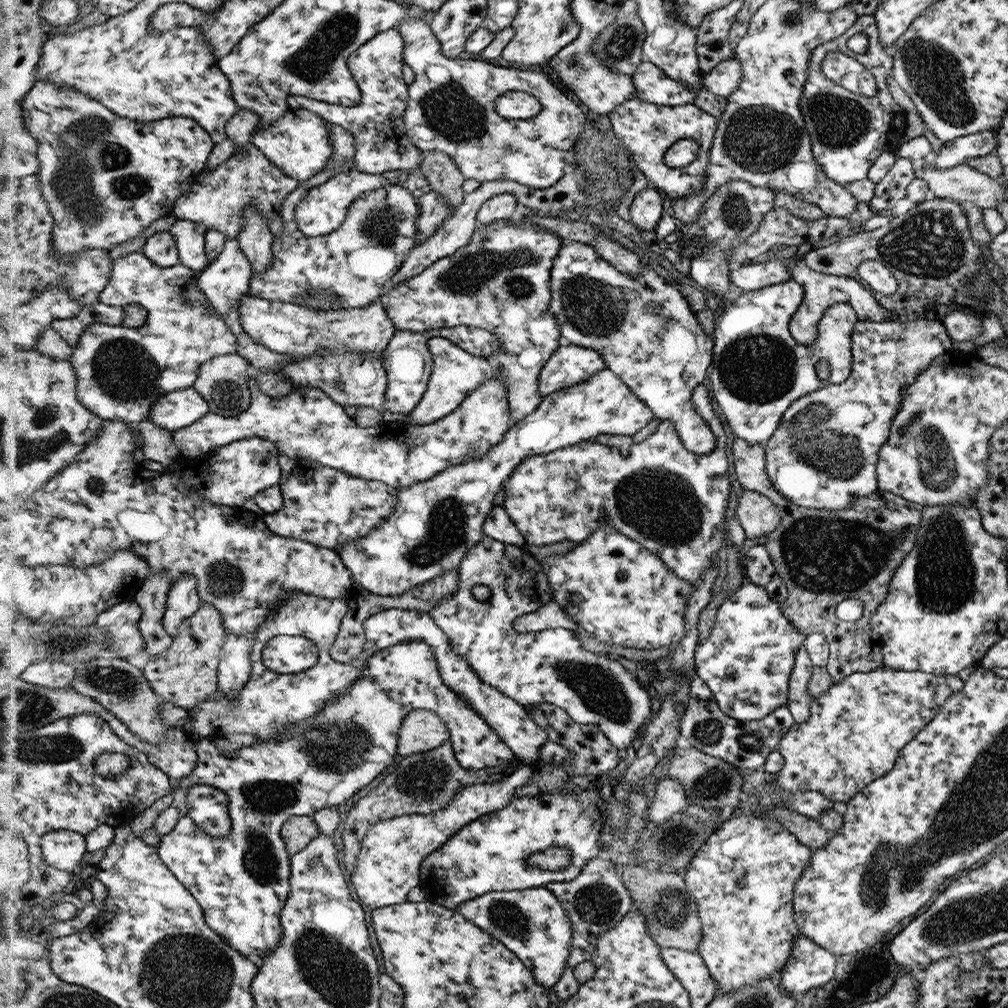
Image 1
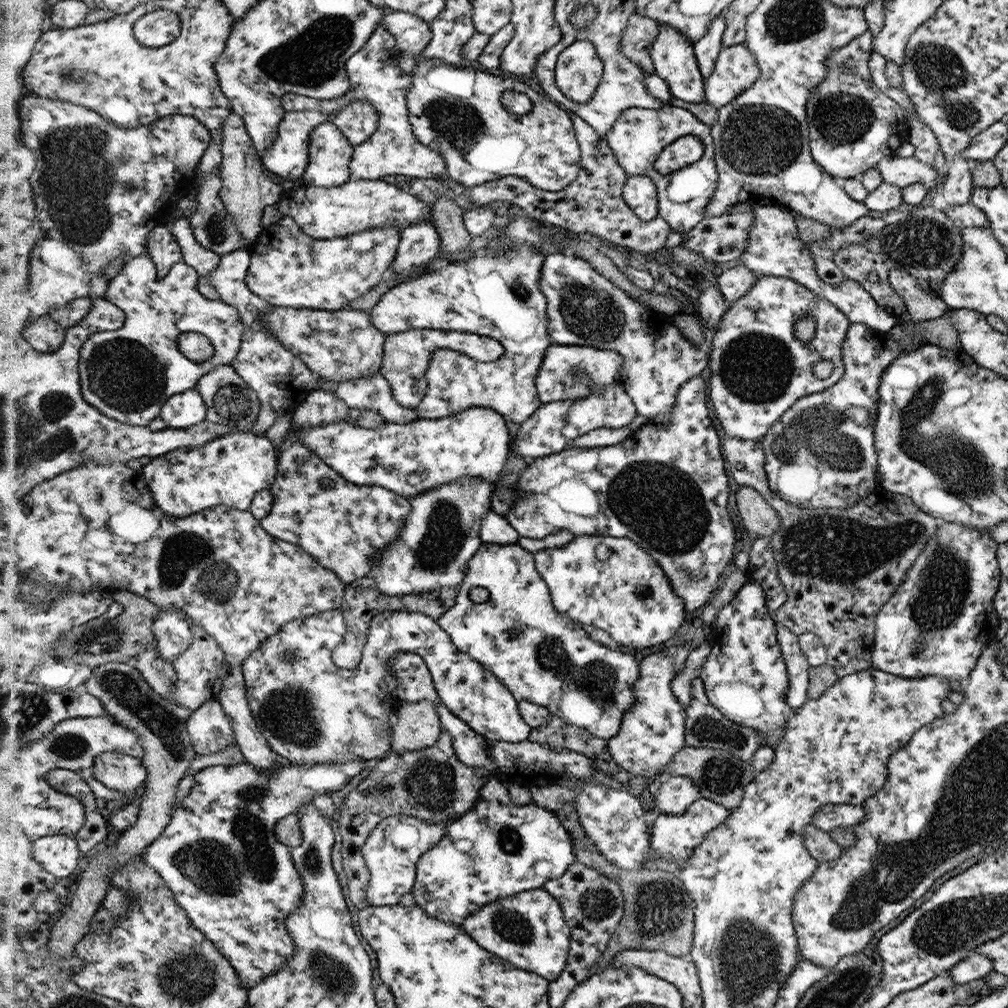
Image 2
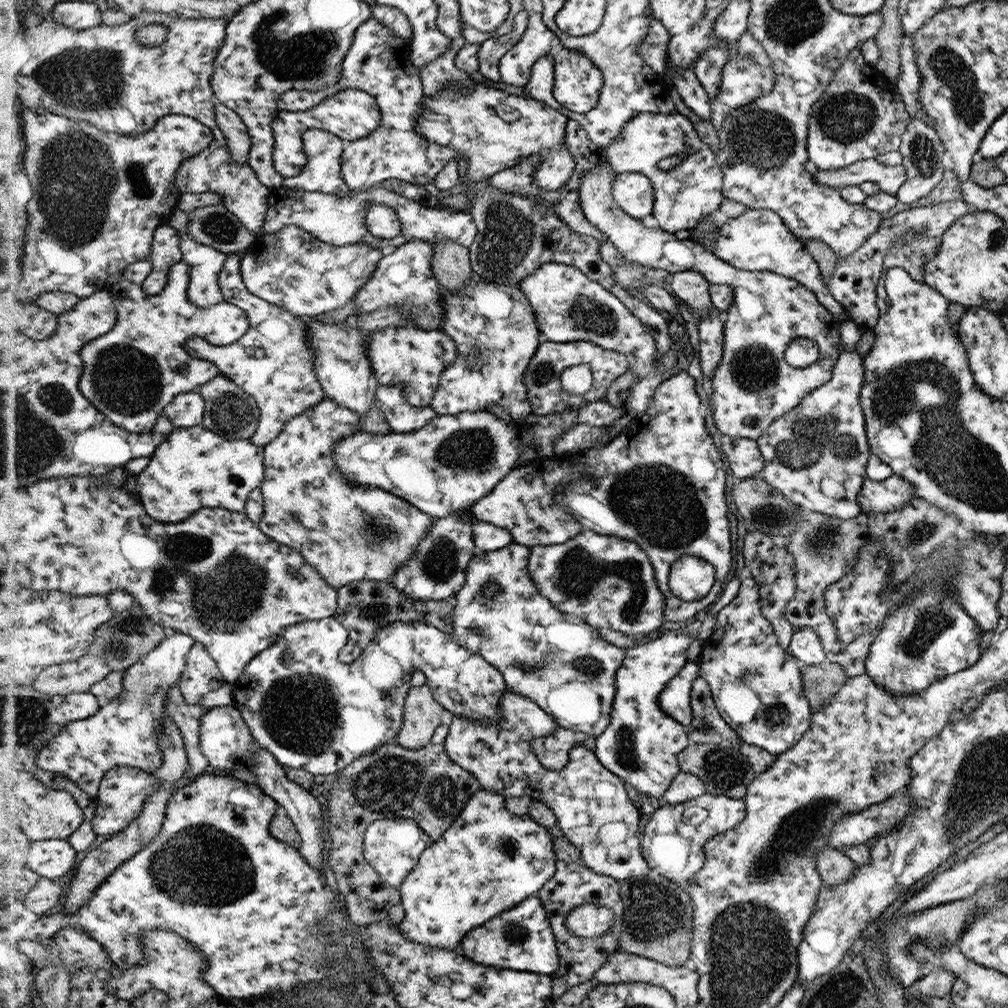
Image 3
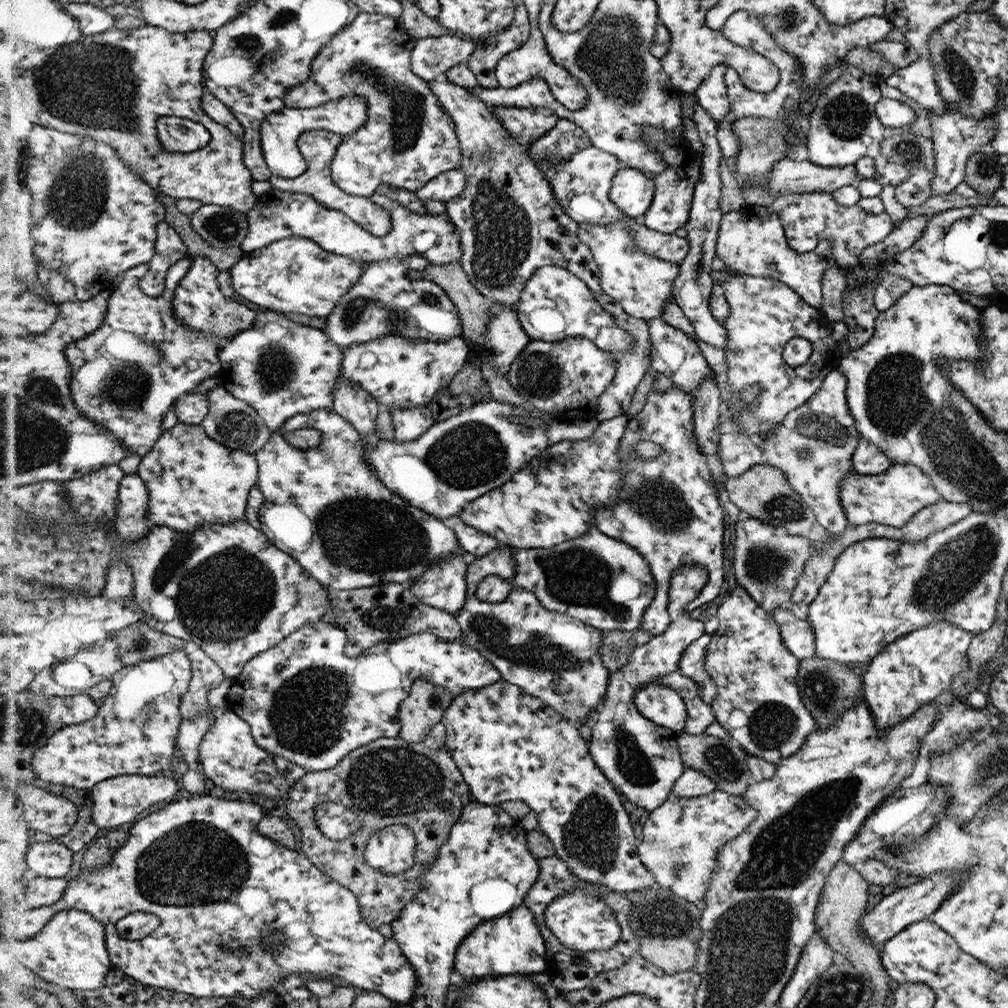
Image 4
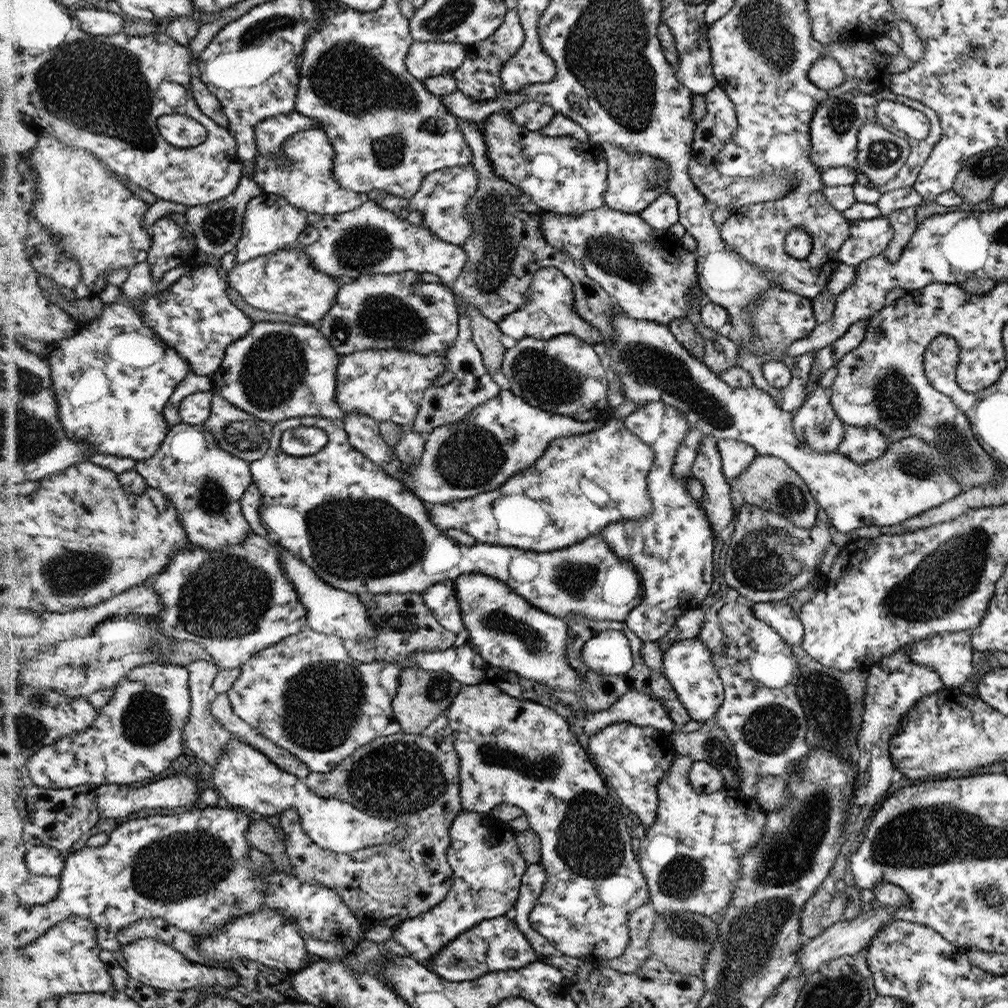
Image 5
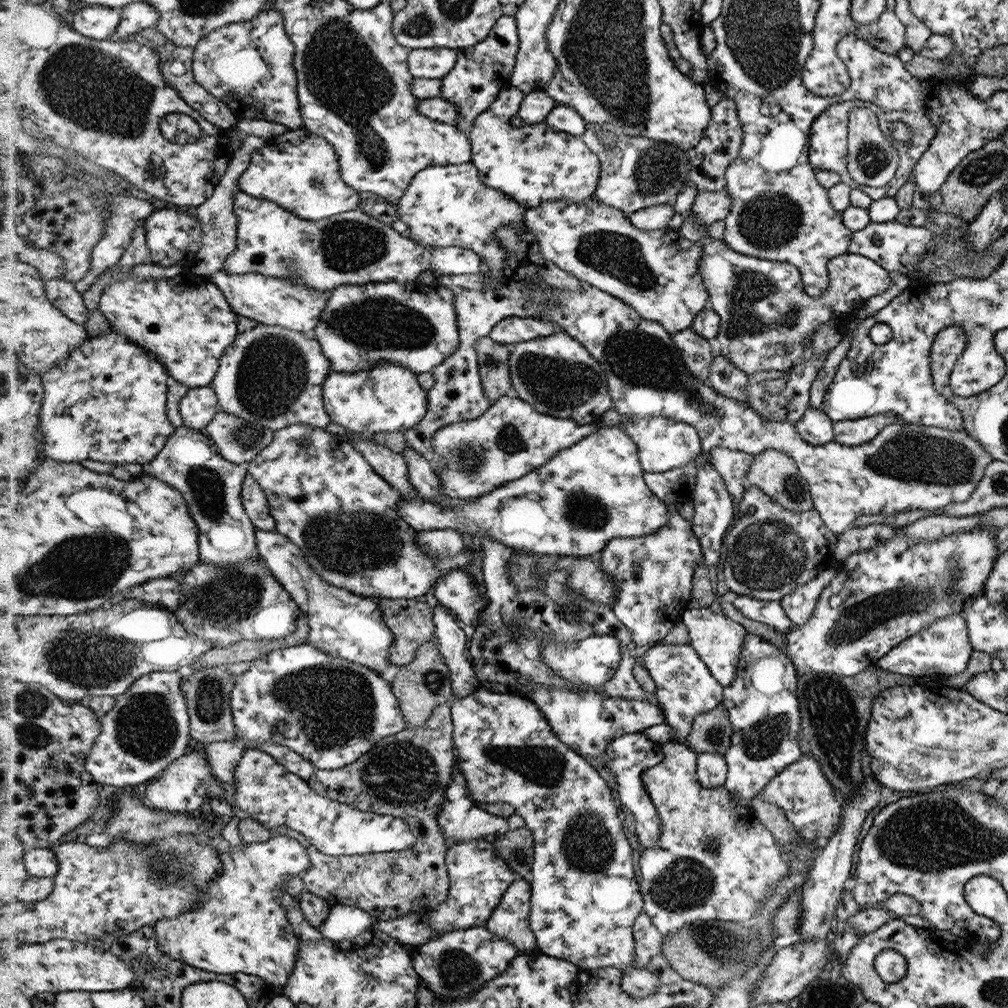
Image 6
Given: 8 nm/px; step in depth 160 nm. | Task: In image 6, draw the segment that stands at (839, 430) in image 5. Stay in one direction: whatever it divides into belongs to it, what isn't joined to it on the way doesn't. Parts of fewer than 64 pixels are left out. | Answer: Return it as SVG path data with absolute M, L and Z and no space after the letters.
M807 408L794 426L802 440L812 446L827 445L834 441L833 419L821 409Z

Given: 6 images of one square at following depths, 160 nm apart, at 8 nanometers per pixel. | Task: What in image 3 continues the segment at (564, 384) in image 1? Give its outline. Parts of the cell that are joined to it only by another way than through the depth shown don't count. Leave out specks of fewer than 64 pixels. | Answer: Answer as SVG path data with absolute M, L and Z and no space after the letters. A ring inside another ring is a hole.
M542 339L524 376L525 385L528 387L529 403L533 407L532 413L546 415L565 410L578 410L588 402L600 400L604 398L609 386L614 384L628 369L629 362L624 354L618 353L616 350L606 350L596 343L588 341L561 343ZM580 364L588 365L592 372L592 388L582 395L570 394L562 388L560 377L566 368Z

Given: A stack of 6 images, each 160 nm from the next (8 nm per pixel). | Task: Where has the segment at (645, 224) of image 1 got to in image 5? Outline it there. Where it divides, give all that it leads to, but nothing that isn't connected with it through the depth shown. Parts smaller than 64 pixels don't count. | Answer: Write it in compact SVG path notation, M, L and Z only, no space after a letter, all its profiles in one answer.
M610 143L602 144L602 149L608 159L608 188L604 196L604 206L640 215L642 210L652 205L661 194L670 190L668 170L662 164L662 159L644 153L629 153L622 150L622 147Z

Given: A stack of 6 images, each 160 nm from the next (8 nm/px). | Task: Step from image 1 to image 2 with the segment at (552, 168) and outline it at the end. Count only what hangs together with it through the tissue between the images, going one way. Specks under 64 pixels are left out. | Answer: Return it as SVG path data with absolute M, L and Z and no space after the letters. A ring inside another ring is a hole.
M387 10L382 17L381 24L389 30L402 52L416 60L412 72L413 82L408 93L409 121L412 123L413 133L422 144L438 151L445 158L446 175L452 180L467 186L476 187L487 182L498 180L505 176L519 176L527 180L535 188L558 192L574 182L581 170L581 149L577 141L576 128L573 119L568 116L566 109L558 108L546 96L540 96L530 85L518 78L502 79L487 71L479 72L473 68L464 68L444 63L437 58L421 58L421 52L429 45L433 33L428 22L406 11ZM507 91L526 94L533 102L532 110L528 114L512 114L502 103L502 95Z

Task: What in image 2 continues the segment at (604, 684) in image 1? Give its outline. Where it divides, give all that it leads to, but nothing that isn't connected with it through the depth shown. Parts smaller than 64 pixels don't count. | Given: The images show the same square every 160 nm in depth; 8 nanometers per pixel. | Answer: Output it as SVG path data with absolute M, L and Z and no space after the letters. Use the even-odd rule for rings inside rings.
M482 542L481 548L474 553L472 560L469 561L468 573L458 587L456 605L443 614L442 617L438 618L437 622L449 633L450 638L460 650L465 651L465 653L469 654L473 659L477 659L478 662L486 665L509 687L513 697L518 701L525 700L536 703L538 706L545 706L550 713L552 712L552 714L561 718L566 724L587 729L590 734L606 741L620 732L621 722L624 720L626 709L629 709L633 705L636 698L636 682L637 678L640 677L640 664L636 663L636 660L631 654L624 653L624 651L612 650L590 639L586 631L577 627L565 614L558 612L553 605L548 583L541 577L540 572L537 571L536 554L527 551L525 547L520 546L518 543L506 545ZM476 586L488 590L489 597L487 601L475 604L470 600L470 589L476 588ZM510 630L519 630L519 632L514 636Z

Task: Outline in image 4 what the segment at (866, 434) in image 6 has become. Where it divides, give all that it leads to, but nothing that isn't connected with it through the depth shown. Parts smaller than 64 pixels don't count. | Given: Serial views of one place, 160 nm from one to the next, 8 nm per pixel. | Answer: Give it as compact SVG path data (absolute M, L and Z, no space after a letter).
M860 437L857 448L854 449L853 470L860 474L882 474L892 464L888 455L885 455L872 441Z

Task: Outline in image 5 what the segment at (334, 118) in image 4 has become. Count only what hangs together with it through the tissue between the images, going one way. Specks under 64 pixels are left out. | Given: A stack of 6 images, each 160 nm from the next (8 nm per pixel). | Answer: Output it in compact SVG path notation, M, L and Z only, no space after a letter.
M296 111L274 115L257 124L257 149L262 155L274 157L278 169L285 161L285 156L281 152L281 146L284 145L285 140L298 131L317 128L318 125L317 120Z

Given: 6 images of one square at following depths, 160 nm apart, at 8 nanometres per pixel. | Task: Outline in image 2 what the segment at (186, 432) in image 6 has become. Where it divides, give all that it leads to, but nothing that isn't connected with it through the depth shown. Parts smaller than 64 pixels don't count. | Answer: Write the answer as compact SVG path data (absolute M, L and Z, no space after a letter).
M251 432L228 434L207 445L173 450L143 467L142 477L166 512L184 518L218 505L250 510L258 491L268 489L277 476L274 441Z

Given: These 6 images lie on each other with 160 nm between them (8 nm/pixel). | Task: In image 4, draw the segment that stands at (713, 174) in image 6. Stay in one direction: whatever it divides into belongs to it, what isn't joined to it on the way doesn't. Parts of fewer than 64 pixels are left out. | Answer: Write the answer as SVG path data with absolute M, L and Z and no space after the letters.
M718 64L711 70L709 77L701 82L695 91L697 104L707 109L708 114L720 123L731 112L728 87L725 83L726 64Z

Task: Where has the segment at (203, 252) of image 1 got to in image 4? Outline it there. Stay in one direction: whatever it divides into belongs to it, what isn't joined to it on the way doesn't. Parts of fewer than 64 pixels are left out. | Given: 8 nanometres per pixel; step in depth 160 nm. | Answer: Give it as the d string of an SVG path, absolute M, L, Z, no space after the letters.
M207 256L193 258L193 265L181 285L177 287L176 311L178 319L186 323L188 327L202 331L202 333L214 333L223 341L219 344L221 349L232 344L238 334L254 329L254 322L257 321L256 311L234 299L229 299L228 295L222 292L221 270Z

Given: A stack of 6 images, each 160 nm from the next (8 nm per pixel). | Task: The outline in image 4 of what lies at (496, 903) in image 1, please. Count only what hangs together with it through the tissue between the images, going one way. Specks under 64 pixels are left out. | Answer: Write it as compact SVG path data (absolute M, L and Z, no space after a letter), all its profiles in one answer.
M521 905L502 917L478 925L457 949L453 970L463 978L546 972L546 945L534 918L532 911Z

